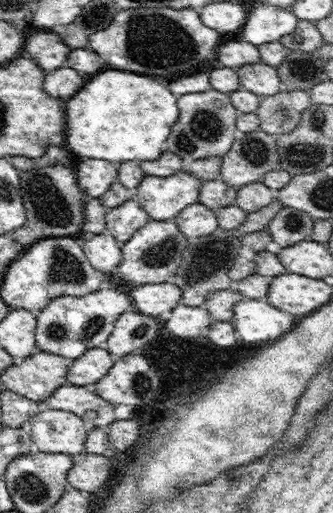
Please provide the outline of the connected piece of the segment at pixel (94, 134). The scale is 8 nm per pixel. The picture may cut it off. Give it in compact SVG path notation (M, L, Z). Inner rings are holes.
M114 70L96 74L74 98L65 102L64 109L67 120L64 146L71 156L76 152L78 160L80 156L104 158L114 162L117 169L120 162L160 158L162 144L179 117L176 98L166 86L148 76Z

